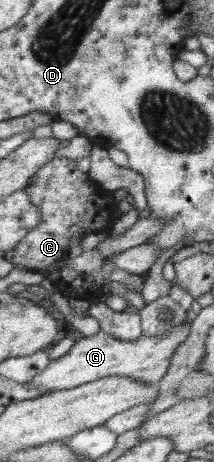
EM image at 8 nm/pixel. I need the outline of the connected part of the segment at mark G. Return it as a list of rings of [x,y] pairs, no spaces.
[[[191,317],[187,322],[170,328],[166,333],[154,337],[142,334],[134,341],[119,340],[101,330],[89,337],[76,335],[73,348],[65,356],[61,356],[57,360],[50,360],[45,370],[35,375],[27,383],[27,386],[31,386],[33,390],[39,390],[39,392],[53,392],[76,388],[106,377],[133,378],[141,384],[155,386],[169,371],[176,348],[181,346],[189,336],[190,323]]]

